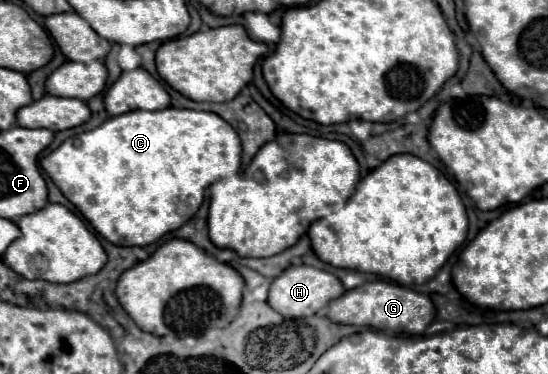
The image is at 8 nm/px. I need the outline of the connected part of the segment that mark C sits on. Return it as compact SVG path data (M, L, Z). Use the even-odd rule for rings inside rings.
M168 107L168 109L162 109L162 111L130 111L130 113L124 113L124 115L108 117L100 127L96 127L92 131L86 131L86 133L80 133L76 137L68 137L56 151L52 151L46 157L42 157L40 165L48 173L48 177L60 187L62 195L80 209L80 213L90 221L90 225L104 239L108 239L114 245L122 245L122 247L132 247L132 245L144 247L144 245L150 245L150 243L158 241L162 235L166 235L166 233L170 233L170 231L180 229L182 225L186 225L196 215L196 211L200 209L200 205L204 201L206 187L214 179L232 177L232 175L236 175L240 171L240 155L242 155L240 139L236 135L236 131L222 117L218 117L216 113L210 113L210 111L194 111L194 109Z

